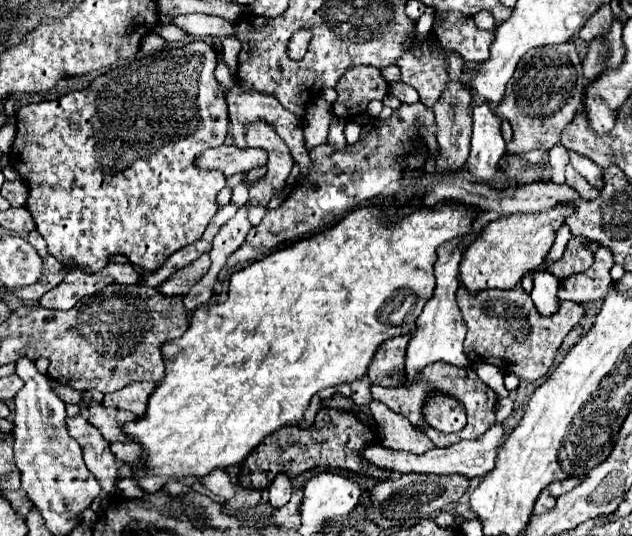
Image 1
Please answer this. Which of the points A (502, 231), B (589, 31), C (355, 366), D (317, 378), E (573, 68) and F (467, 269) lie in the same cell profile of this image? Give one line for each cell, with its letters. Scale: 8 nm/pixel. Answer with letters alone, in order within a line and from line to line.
A F
B
C D
E

